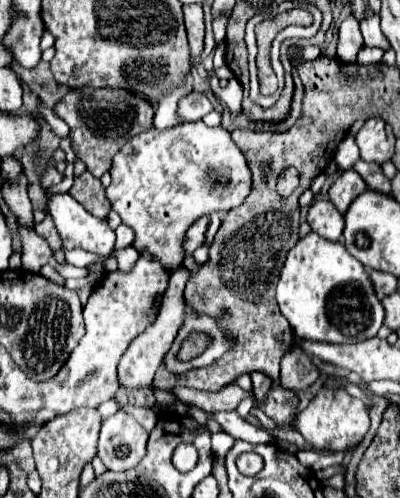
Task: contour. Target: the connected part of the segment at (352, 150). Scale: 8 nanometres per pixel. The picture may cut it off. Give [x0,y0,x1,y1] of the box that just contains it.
[335,136,359,170]

